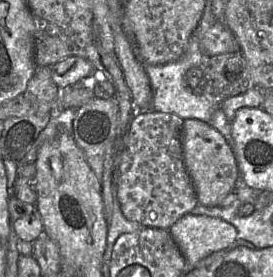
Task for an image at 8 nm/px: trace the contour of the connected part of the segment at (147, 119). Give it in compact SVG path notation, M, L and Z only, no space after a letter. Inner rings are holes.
M139 111L129 122L125 148L120 155L116 194L123 215L144 227L168 230L198 203L192 181L183 160L181 130L183 119L173 113Z

